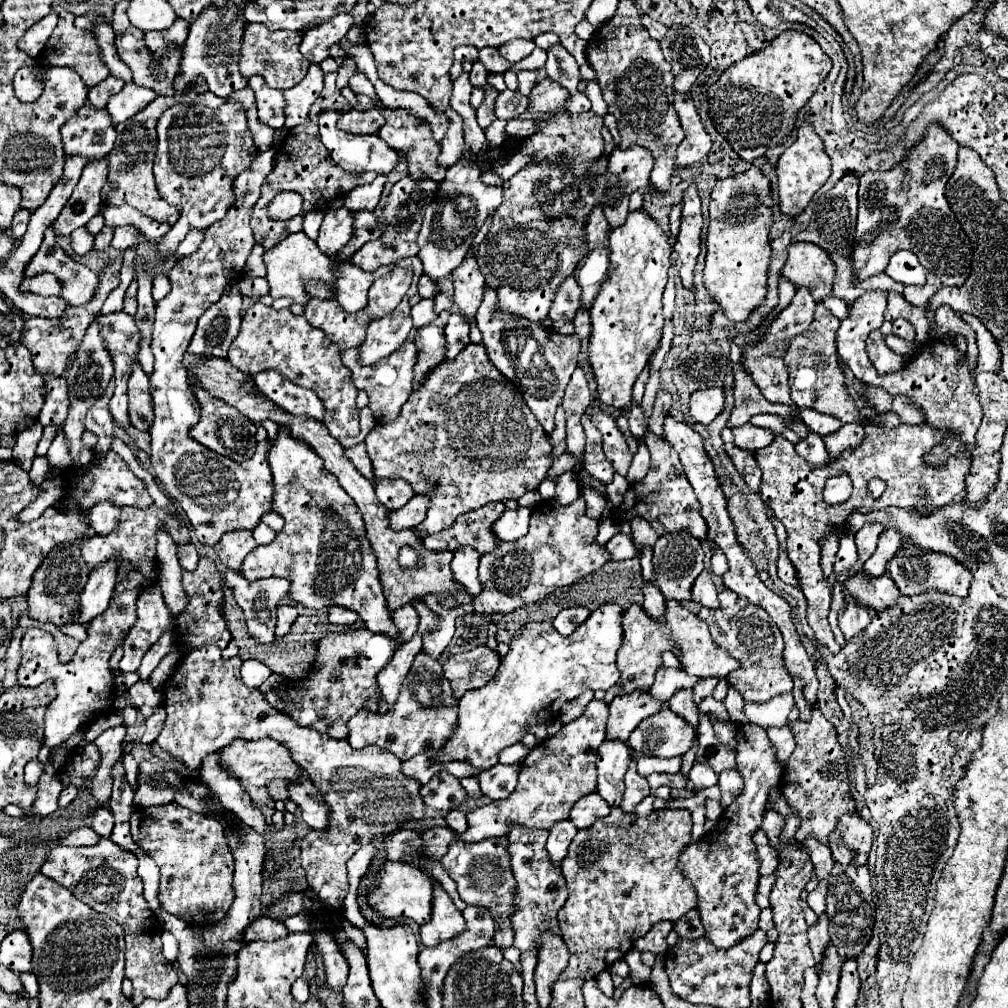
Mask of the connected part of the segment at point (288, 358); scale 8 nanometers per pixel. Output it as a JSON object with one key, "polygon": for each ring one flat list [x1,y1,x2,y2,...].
{"polygon":[[255,302,243,316,241,330,231,344,229,360,235,368,255,376,255,370,281,370,297,386,313,390,325,404,323,424,333,438,359,434,359,410,355,406,357,388,351,380,351,370,343,366,341,352,327,340,325,332,307,324,303,316,291,314,289,308,273,310]]}

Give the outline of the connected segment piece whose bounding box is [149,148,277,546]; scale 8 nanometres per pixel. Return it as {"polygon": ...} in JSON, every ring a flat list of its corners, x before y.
{"polygon":[[277,148,261,152,247,170,243,170,233,184,237,202,227,216,207,228,205,240,197,252,185,256,171,268,171,292,157,302,157,314,153,324,151,350,155,354,155,372,151,376,151,398,155,422,151,434,151,464,155,476,169,492,169,498,177,500,187,514,191,526,201,544,213,546,223,534,233,530,253,530,261,516,271,512,271,468,267,452,271,440,257,444,255,456,247,462,235,462,227,456,219,456,209,448,203,448,187,434,199,420,199,404,193,398,193,390,187,386,187,370,183,368,183,354,191,342,199,316,219,300,229,280,241,278,243,266,253,250,253,232,249,226,251,210,261,195,261,186,267,172,273,170]]}

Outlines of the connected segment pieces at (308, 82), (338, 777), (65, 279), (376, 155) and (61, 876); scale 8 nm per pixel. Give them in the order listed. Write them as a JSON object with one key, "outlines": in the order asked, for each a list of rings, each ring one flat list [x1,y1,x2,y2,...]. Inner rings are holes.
{"outlines":[[[317,64,309,66,307,76,293,88,285,90,285,128,293,128,305,122,313,100,319,96,323,88,323,72]],[[203,646,185,654,175,674,163,684,167,720,155,742,191,770,199,768,203,756,227,746,235,738,275,738,283,742,291,750,293,760,307,770,309,780,319,788,331,808,329,828,325,832,311,830,299,846,309,886,319,894,323,904,337,910,343,906,349,888,347,860,373,838,393,832,393,828,407,820,423,818,425,802,419,796,421,784,405,778,399,758,379,746,355,750,347,740,335,740,313,728,295,724,291,716,267,704,261,690,249,688,239,680,241,664,239,656,225,660,215,646]],[[53,224,47,226,47,232,43,234,43,244,39,252,35,252,35,256,31,258,31,264,27,264,25,276,37,276,39,272,55,274,57,280,63,284,63,292,59,292,59,298,75,300,79,306,87,304,97,288,97,274,91,272,85,264,69,258,57,244]],[[327,110,319,114,319,132,321,132,321,142,327,150,331,150,331,158,347,172,377,172,377,174,389,174,391,170,397,168,401,162,399,152,389,148,379,136,355,136,347,134,337,128,337,120,341,116,341,110]],[[99,838,97,846,55,846,41,868,41,874,49,876,57,884,71,890,75,898,89,904,93,910,113,918,121,926,137,926,135,936,129,932,125,934,127,950,125,950,125,972,127,978,133,982,133,998,131,1002,139,1006,143,1000,163,1000,167,992,179,982,177,970,161,952,161,932,155,914,149,910,147,900,143,898,143,882,137,874,137,858,109,838]]]}

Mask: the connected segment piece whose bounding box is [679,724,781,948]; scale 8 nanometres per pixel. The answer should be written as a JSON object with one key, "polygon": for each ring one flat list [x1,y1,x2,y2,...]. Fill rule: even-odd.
{"polygon":[[747,724,737,730,737,770,743,776,745,788,741,796,721,814,719,826,709,836,709,848,697,848,697,842,689,844,681,854,679,866,693,882,699,894,699,914,705,926,705,936,717,948,731,948,751,936,757,930,761,908,755,904,755,892,759,882,759,858,753,834,759,830,767,796,773,786,779,784,781,766,775,756,775,748,767,738,767,732,757,724]]}

